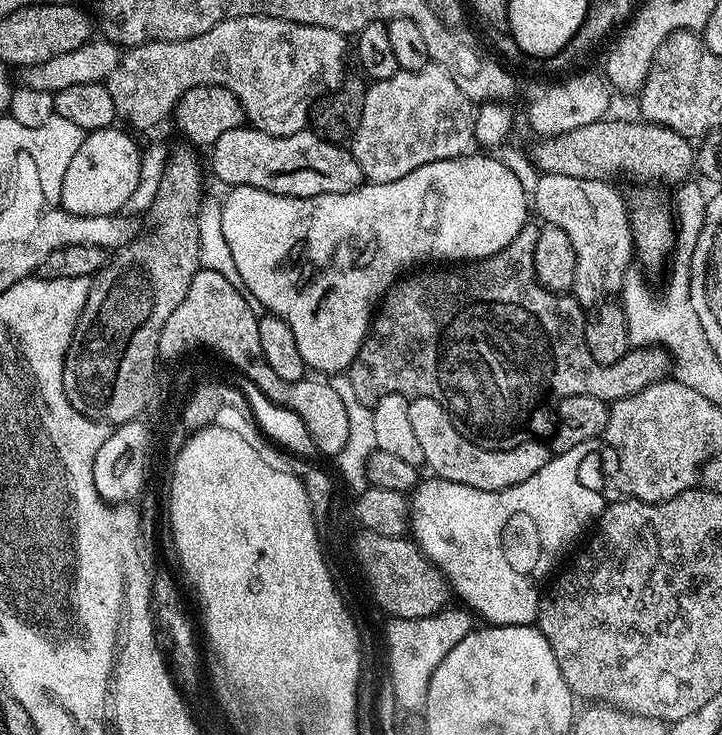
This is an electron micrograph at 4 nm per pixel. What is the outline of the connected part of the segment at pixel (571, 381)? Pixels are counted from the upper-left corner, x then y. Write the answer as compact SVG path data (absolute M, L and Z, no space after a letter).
M532 222L525 224L524 229L520 231L518 238L514 238L514 242L509 248L493 256L487 256L485 260L464 262L459 266L436 266L433 267L436 268L433 272L416 270L397 279L396 283L384 295L384 299L380 301L372 317L372 323L368 325L366 338L358 350L351 368L346 373L347 379L352 379L353 394L365 406L371 406L386 394L394 394L395 392L400 392L409 398L417 396L434 398L440 401L449 413L459 421L463 431L471 439L477 442L512 442L529 438L551 437L556 430L556 410L561 400L574 394L592 395L596 392L596 384L600 384L600 388L608 388L608 380L604 380L604 376L596 376L598 362L591 357L590 350L587 349L584 341L585 309L576 301L575 295L551 292L550 289L542 287L536 279L536 267L532 265L532 255L536 247L542 243L542 236L534 224Z

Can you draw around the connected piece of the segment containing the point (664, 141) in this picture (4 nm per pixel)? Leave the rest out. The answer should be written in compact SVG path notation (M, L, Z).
M605 118L590 126L582 126L578 130L570 130L561 136L553 136L543 142L536 142L532 148L532 164L537 173L566 174L570 178L590 178L591 180L615 181L615 176L629 176L632 180L641 180L644 186L656 184L672 184L679 186L689 179L696 165L697 149L689 137L678 134L661 124L649 124L643 119L612 120Z

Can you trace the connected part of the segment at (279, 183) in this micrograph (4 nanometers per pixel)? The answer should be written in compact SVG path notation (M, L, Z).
M241 126L226 130L210 146L212 152L212 172L224 186L254 186L283 196L317 196L318 194L342 194L365 183L364 172L347 147L331 144L316 135L315 131L305 130L289 136L266 134L251 126Z

